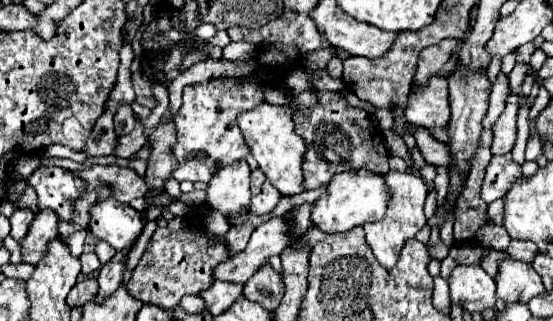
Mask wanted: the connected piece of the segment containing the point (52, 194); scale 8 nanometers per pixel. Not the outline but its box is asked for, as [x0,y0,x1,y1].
[28,167,86,221]

